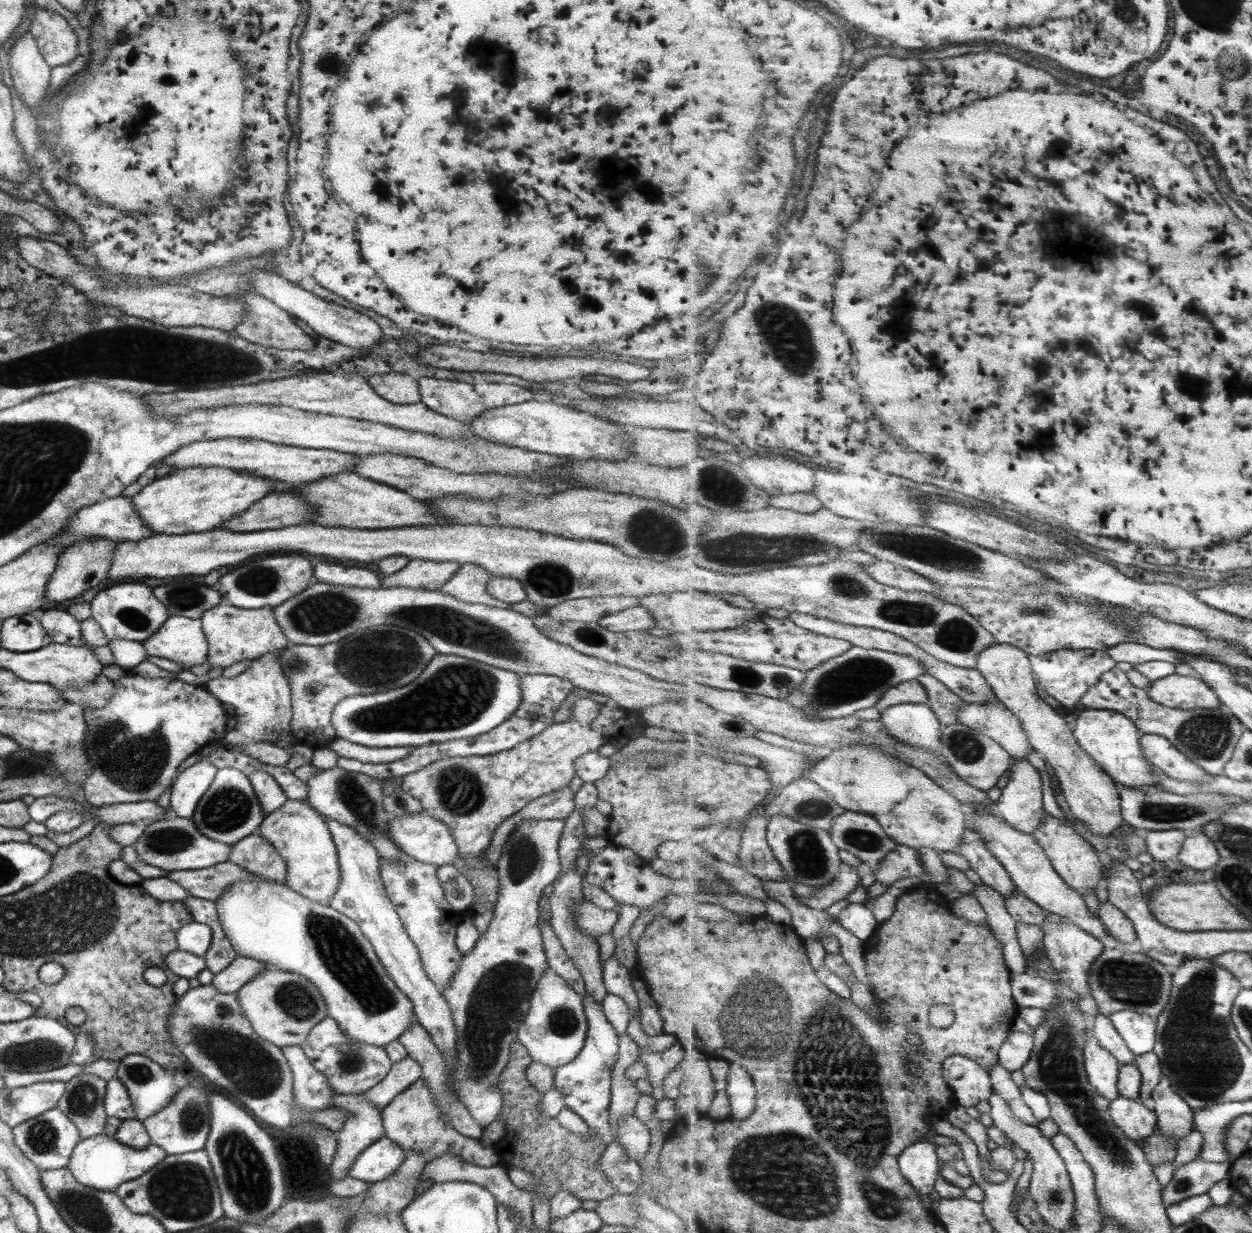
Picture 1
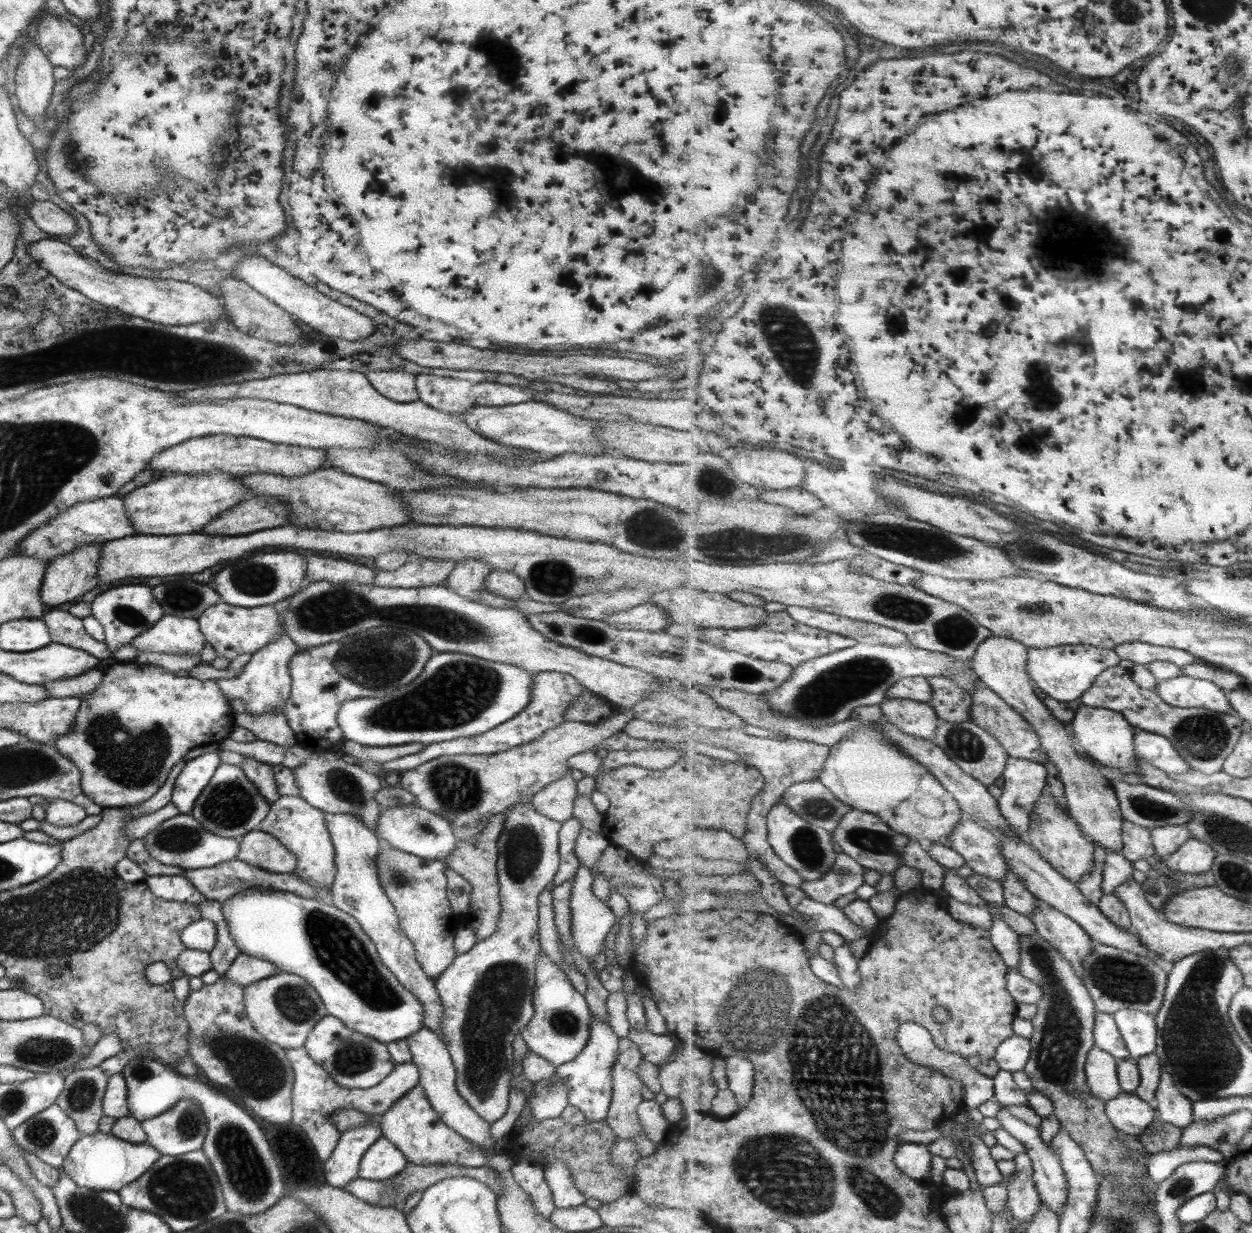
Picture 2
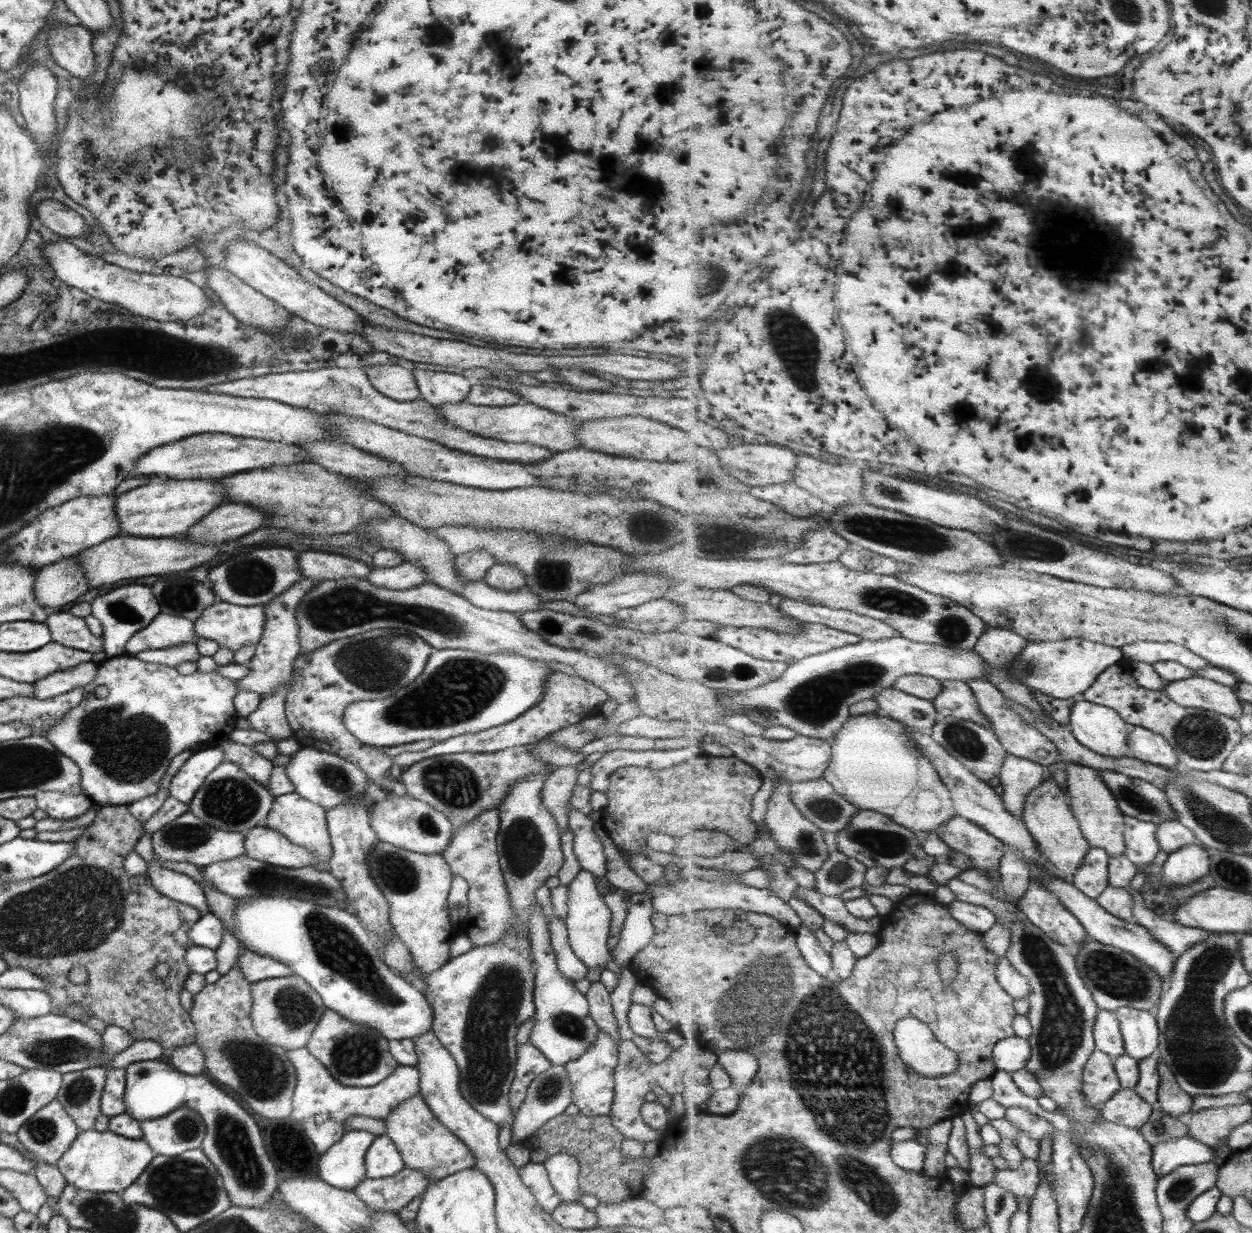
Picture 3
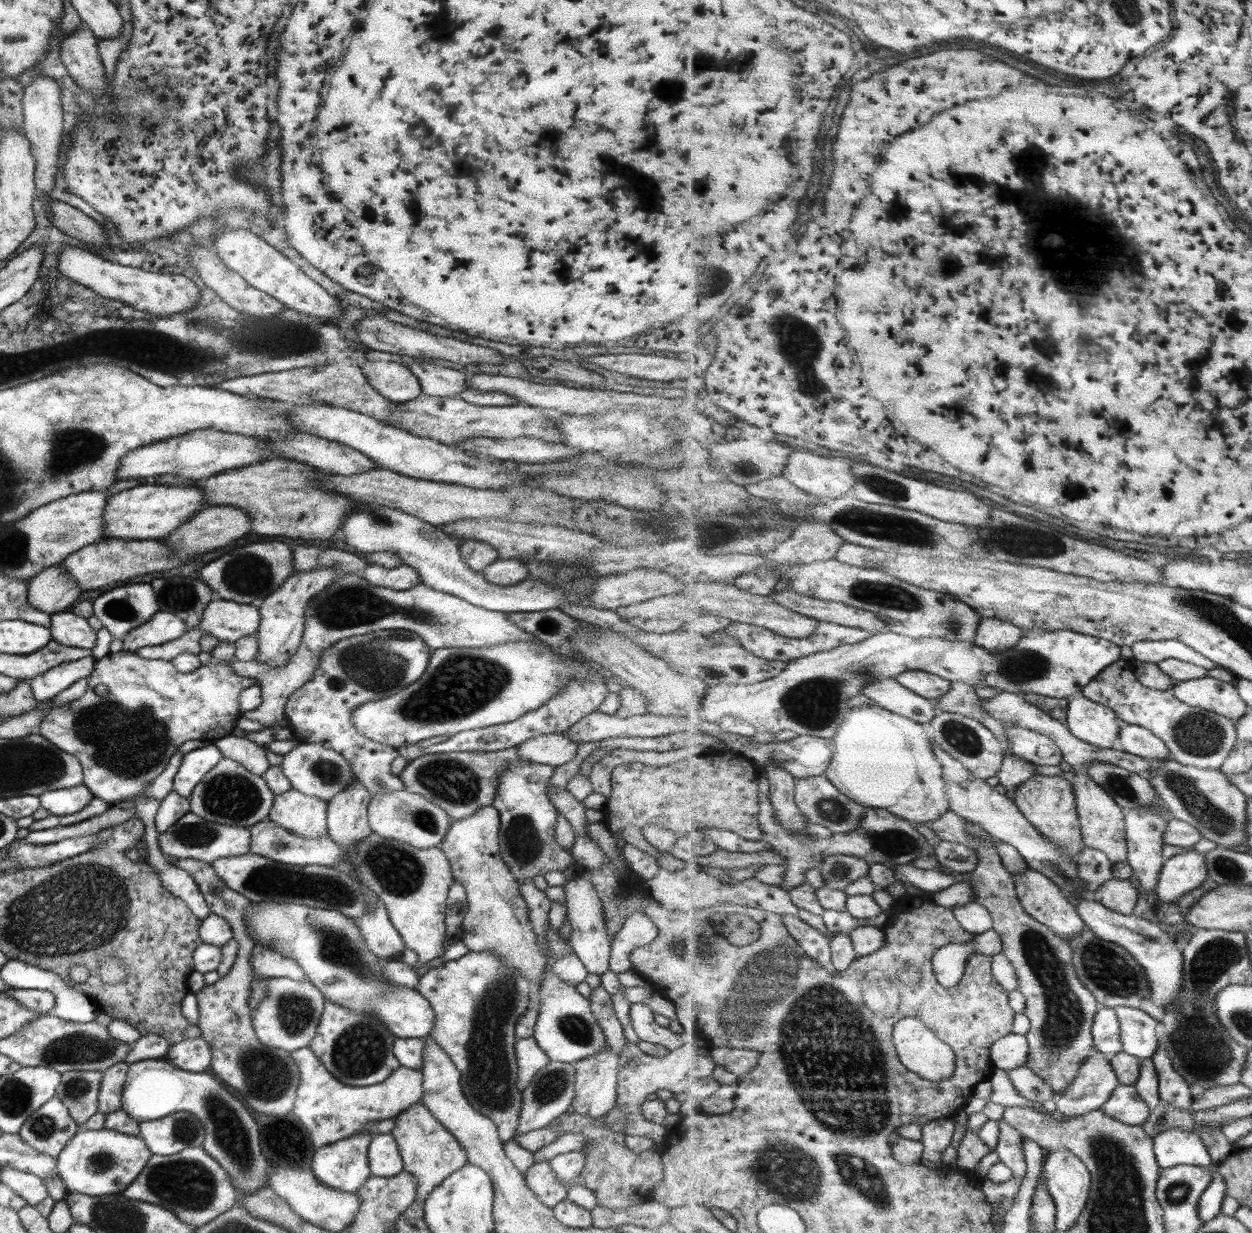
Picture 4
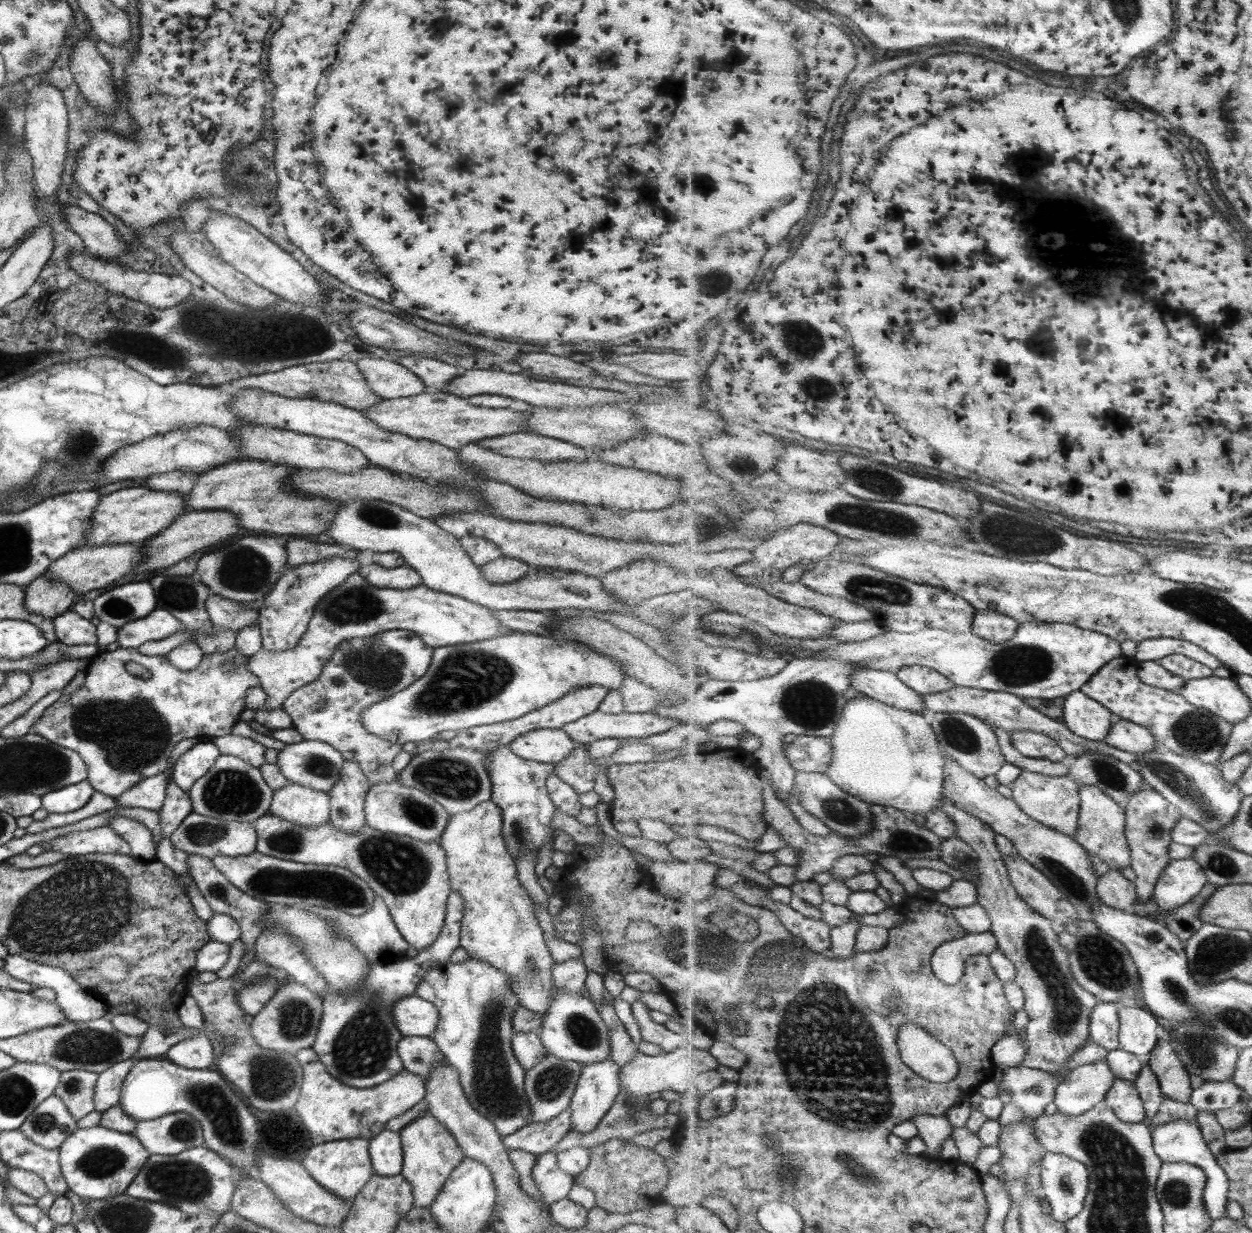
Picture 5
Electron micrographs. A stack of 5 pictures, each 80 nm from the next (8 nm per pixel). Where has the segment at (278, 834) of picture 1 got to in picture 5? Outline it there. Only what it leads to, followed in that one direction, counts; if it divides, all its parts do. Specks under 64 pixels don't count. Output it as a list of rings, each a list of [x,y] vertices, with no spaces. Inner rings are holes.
[[[288,782],[283,788],[273,790],[267,813],[303,828],[312,828],[328,822],[329,809],[327,793]]]

